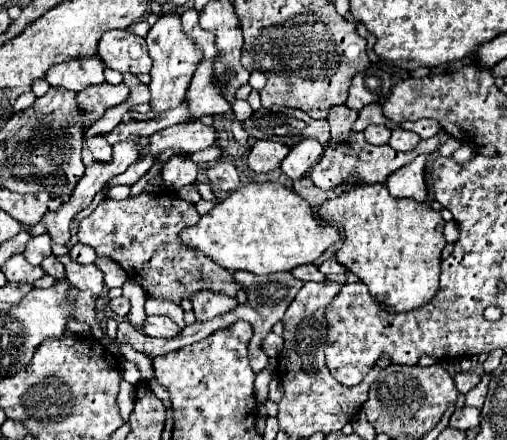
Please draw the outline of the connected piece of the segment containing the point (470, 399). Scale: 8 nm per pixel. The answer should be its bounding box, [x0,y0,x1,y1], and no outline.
[464,372,490,408]

